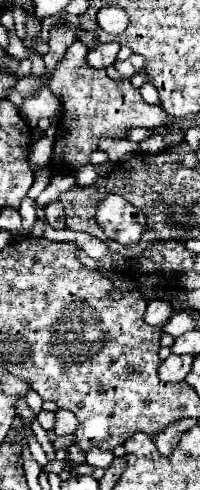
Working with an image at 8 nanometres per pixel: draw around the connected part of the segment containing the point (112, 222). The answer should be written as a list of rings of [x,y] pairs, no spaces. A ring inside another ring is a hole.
[[[110,194],[98,204],[96,222],[110,240],[120,244],[138,242],[146,226],[144,214],[118,194]]]

